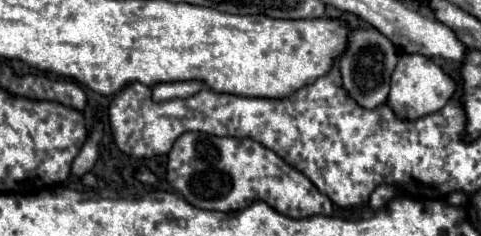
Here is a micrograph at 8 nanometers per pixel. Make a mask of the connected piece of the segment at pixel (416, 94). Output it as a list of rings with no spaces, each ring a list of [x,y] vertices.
[[[401,55],[393,77],[391,77],[391,91],[387,103],[395,113],[403,119],[419,119],[423,115],[439,111],[455,93],[457,83],[439,67],[433,63],[433,59],[423,55]]]

